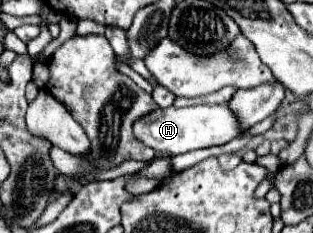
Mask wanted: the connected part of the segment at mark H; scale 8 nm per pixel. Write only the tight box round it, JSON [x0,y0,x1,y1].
[133,104,247,154]

